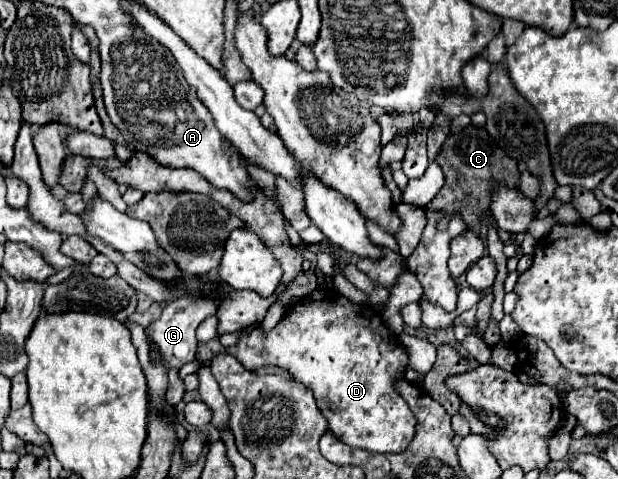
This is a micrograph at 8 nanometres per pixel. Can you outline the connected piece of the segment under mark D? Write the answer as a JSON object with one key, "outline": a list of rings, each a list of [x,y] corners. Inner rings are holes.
{"outline":[[[317,289],[307,299],[289,309],[269,335],[263,335],[259,325],[247,327],[241,335],[241,341],[233,347],[227,347],[227,353],[237,357],[237,361],[241,361],[251,371],[263,365],[287,369],[297,381],[313,391],[321,413],[329,421],[329,429],[349,447],[359,447],[373,453],[399,453],[407,449],[415,435],[417,419],[405,399],[393,389],[395,379],[403,379],[407,353],[399,347],[397,337],[387,329],[381,313],[369,303],[351,303],[335,291]]]}

